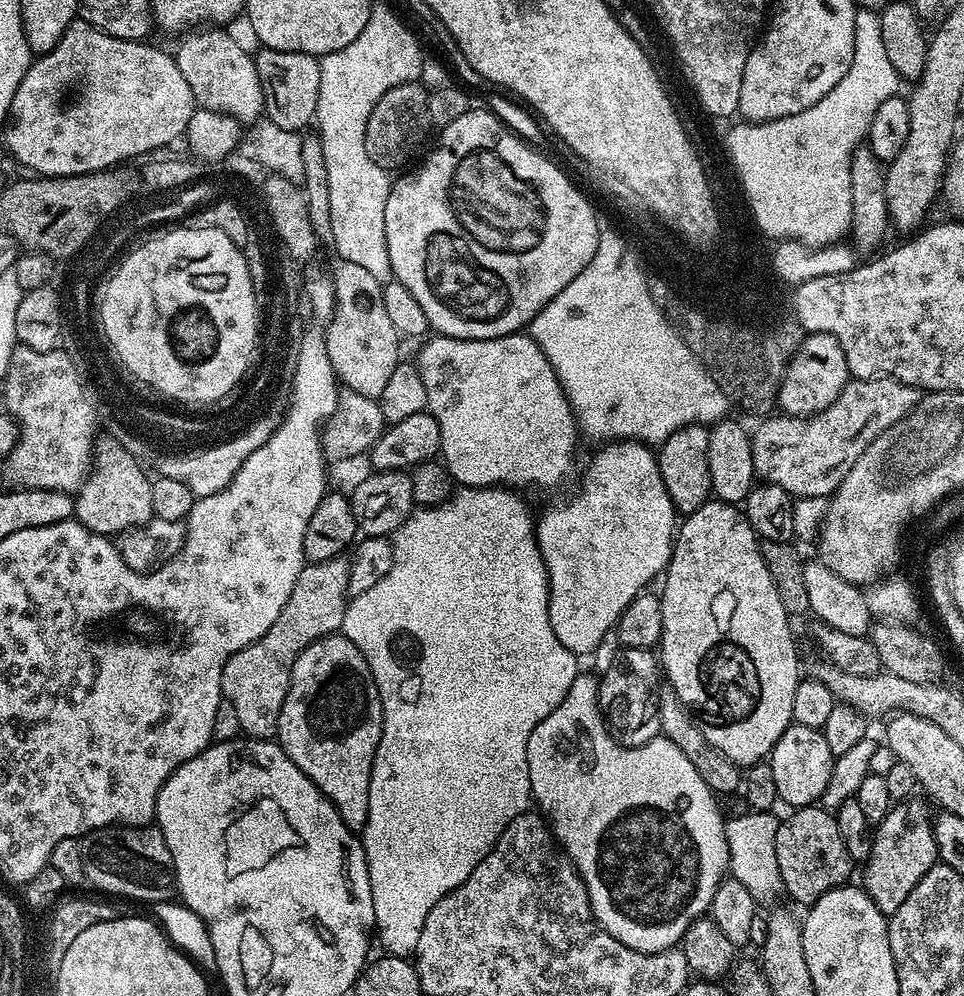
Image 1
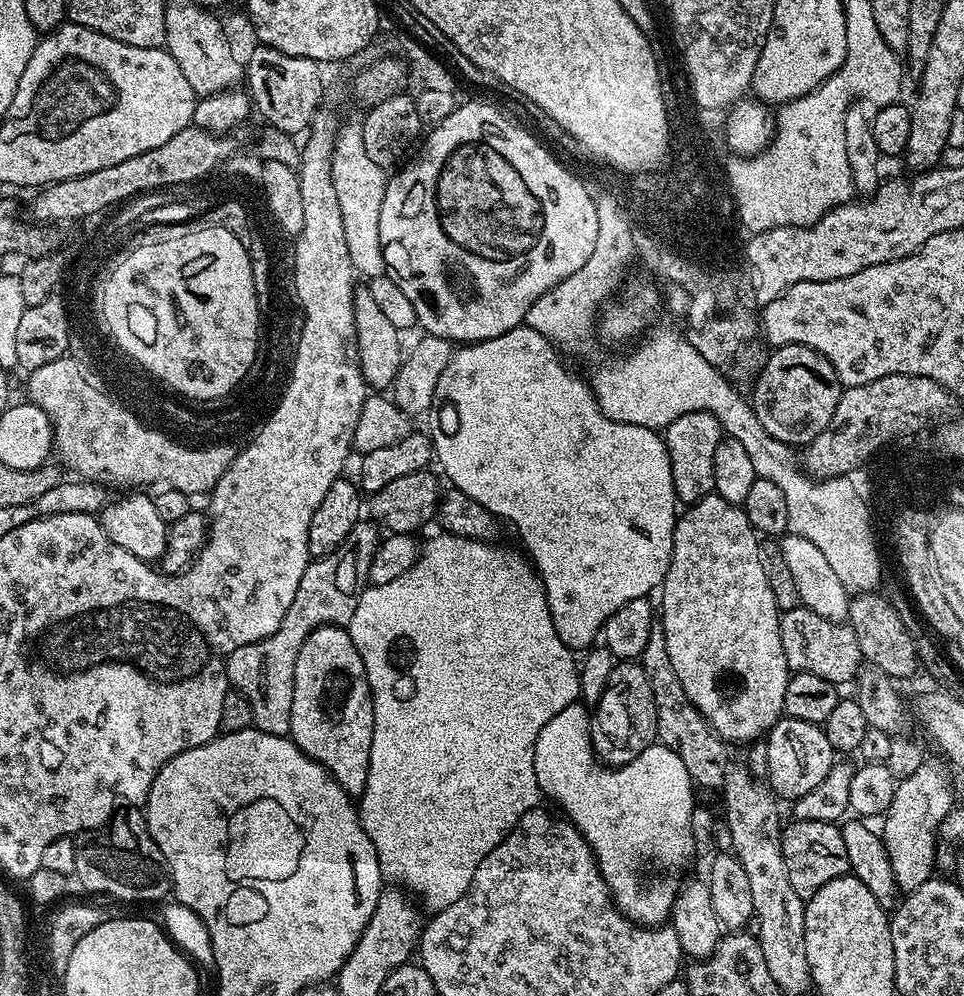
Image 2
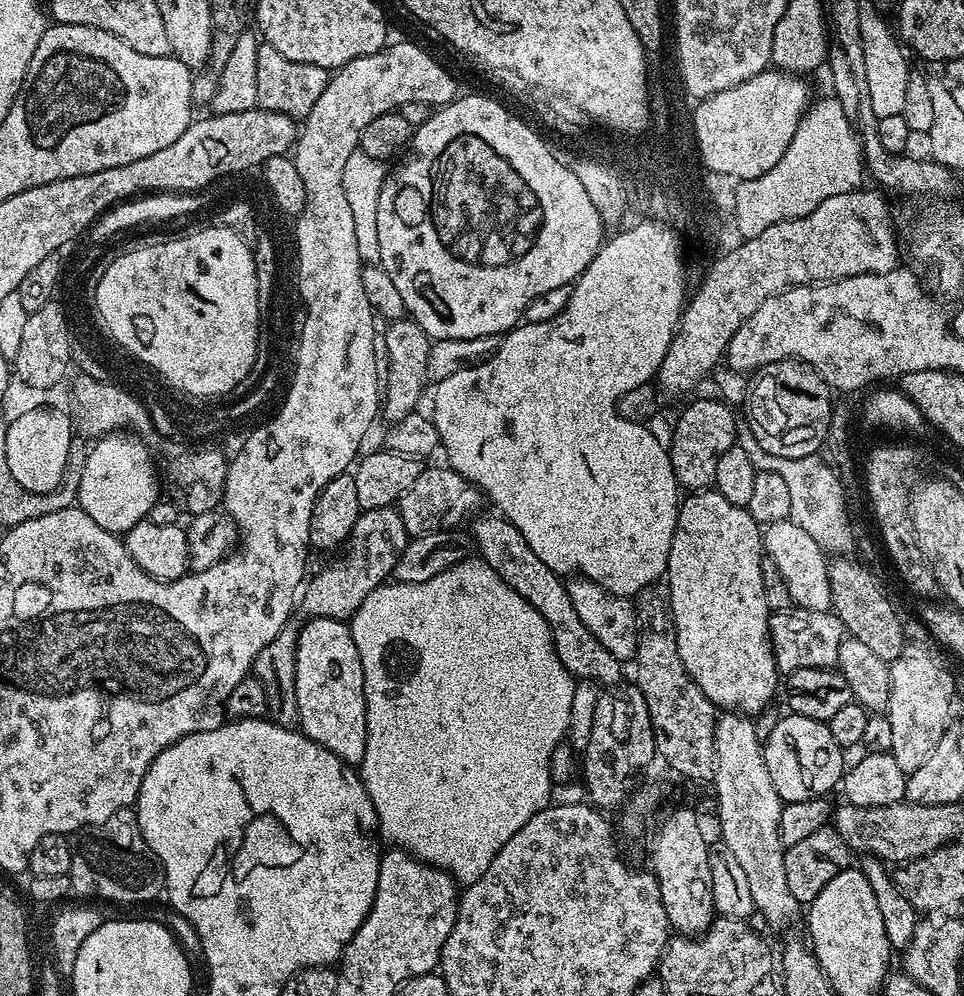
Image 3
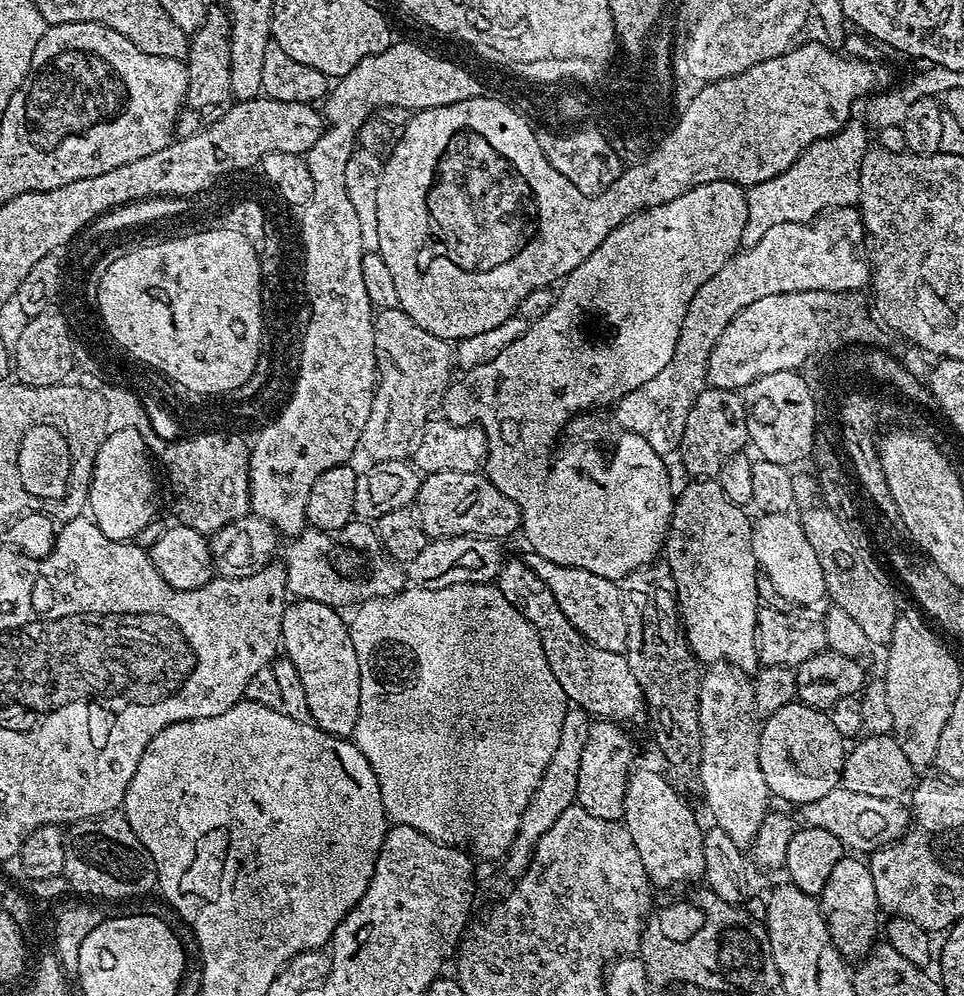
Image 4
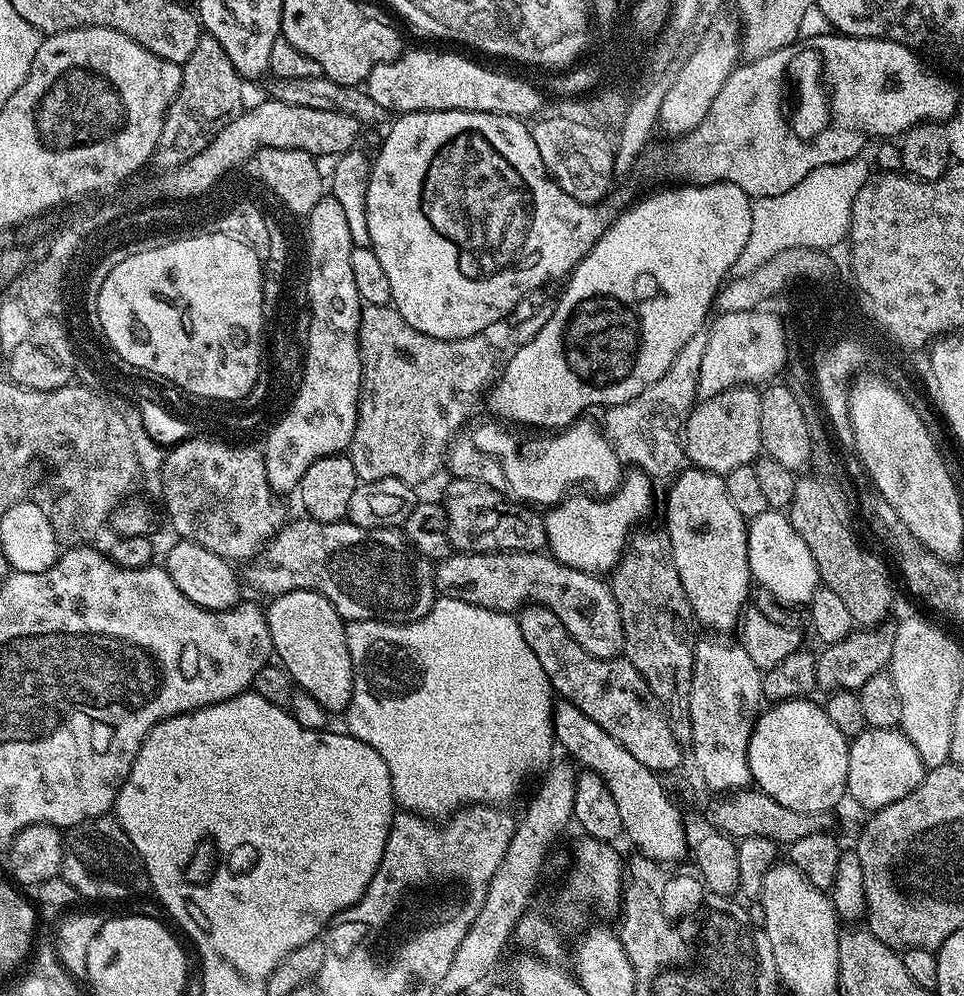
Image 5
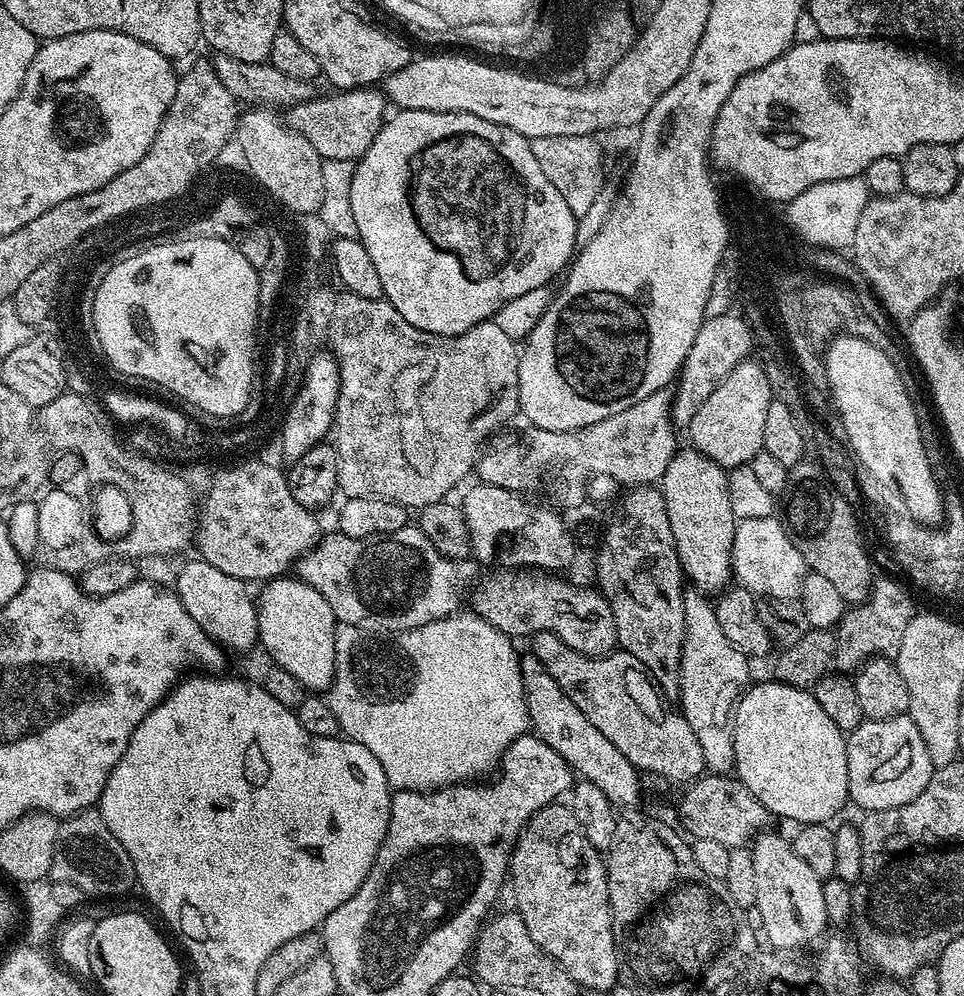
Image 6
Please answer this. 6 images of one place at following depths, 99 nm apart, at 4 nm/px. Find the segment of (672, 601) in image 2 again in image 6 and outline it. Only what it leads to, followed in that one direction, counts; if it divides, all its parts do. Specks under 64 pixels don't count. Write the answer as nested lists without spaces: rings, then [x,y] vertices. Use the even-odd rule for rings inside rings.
[[[688,446],[685,449],[685,452],[684,449],[677,451],[670,466],[666,466],[662,481],[666,514],[670,514],[670,530],[674,530],[680,567],[691,587],[705,594],[720,594],[733,579],[732,547],[738,523],[730,510],[728,474],[695,448]]]

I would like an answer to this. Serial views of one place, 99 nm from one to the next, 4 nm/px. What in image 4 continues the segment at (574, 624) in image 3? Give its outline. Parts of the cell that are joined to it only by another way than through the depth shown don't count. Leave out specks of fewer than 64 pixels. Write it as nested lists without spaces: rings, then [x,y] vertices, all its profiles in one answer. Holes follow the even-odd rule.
[[[523,559],[505,563],[498,577],[500,593],[538,630],[538,638],[542,642],[542,654],[546,654],[546,662],[550,662],[550,670],[554,678],[558,678],[558,686],[568,695],[575,707],[588,712],[592,718],[613,720],[621,726],[645,723],[646,709],[642,686],[638,686],[638,678],[634,678],[634,670],[630,670],[627,655],[622,652],[611,652],[594,646],[581,632],[574,630],[570,618],[562,614],[562,606],[558,606],[550,586],[534,574],[534,570]]]

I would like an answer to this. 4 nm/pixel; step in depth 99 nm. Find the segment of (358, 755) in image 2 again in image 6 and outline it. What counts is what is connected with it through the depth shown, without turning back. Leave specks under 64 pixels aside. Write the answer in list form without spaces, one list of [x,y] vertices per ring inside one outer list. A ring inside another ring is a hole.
[[[293,578],[270,579],[263,585],[264,593],[258,596],[256,617],[260,638],[259,647],[268,651],[271,663],[277,668],[287,670],[302,682],[309,693],[324,694],[332,686],[336,655],[334,638],[338,621],[330,602],[314,590],[306,581]]]

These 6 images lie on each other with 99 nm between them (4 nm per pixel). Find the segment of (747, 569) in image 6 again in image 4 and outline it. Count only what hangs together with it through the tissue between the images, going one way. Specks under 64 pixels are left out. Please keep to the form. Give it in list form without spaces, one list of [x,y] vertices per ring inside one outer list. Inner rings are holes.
[[[787,512],[757,515],[752,525],[752,545],[759,571],[774,582],[774,590],[778,590],[789,605],[816,606],[812,604],[825,599],[824,571],[795,515]]]

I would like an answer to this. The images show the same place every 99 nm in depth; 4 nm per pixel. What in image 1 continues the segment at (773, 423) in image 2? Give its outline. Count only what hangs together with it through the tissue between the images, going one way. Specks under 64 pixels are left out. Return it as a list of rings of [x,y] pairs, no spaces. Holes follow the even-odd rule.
[[[814,332],[805,335],[801,345],[796,348],[786,364],[788,384],[781,383],[776,390],[775,403],[779,411],[786,416],[807,418],[817,412],[824,412],[842,394],[848,385],[850,373],[846,366],[846,354],[842,346],[830,334]]]

